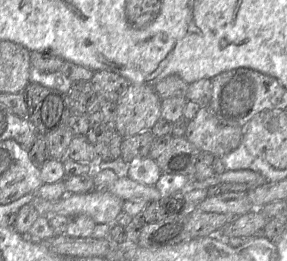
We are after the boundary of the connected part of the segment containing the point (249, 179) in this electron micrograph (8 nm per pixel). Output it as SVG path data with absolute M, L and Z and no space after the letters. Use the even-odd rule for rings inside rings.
M248 169L223 170L222 172L203 180L188 179L188 182L178 191L178 193L185 194L186 192L195 189L207 189L220 183L245 183L251 188L265 182L267 182L266 178L259 172Z

